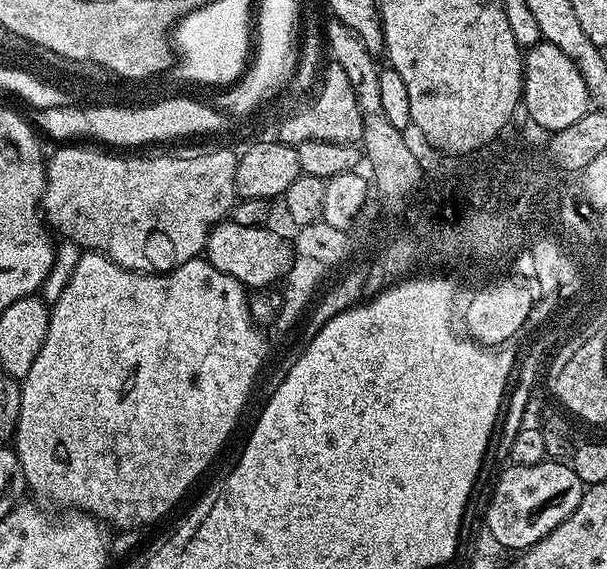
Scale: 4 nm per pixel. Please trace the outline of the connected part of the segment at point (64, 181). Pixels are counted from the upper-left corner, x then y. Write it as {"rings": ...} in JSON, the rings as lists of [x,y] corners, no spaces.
{"rings":[[[58,146],[54,153],[49,153],[46,161],[46,189],[42,195],[41,209],[44,219],[55,233],[59,232],[59,237],[70,240],[83,250],[91,252],[101,252],[109,260],[119,264],[121,268],[129,268],[131,272],[143,274],[161,274],[170,272],[173,268],[184,266],[184,262],[197,260],[203,255],[206,247],[206,239],[210,229],[216,224],[227,219],[228,213],[236,203],[236,166],[238,156],[230,153],[226,148],[218,148],[215,152],[210,152],[207,156],[132,156],[125,160],[122,156],[109,156],[106,152],[97,152],[97,147],[74,148],[78,146]]]}

